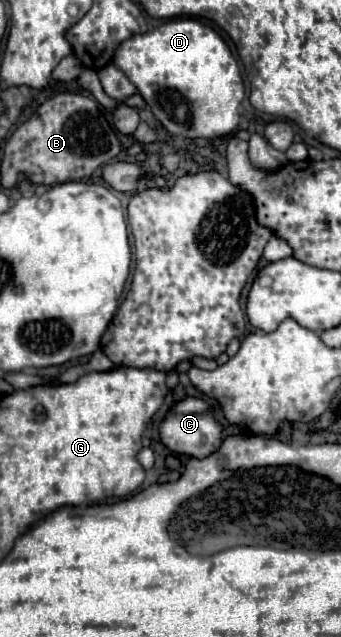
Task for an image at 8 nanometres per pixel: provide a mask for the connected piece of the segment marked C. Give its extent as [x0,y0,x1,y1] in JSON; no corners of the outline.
[159,398,221,458]

